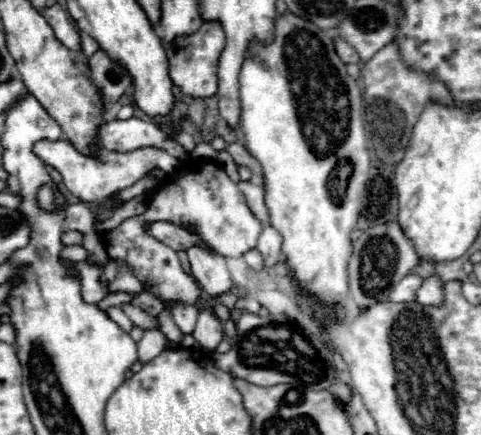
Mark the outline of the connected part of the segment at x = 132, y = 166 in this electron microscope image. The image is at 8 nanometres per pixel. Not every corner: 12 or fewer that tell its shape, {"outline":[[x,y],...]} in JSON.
{"outline":[[64,138],[34,154],[84,202],[102,202],[176,158],[158,148],[82,156]]}

